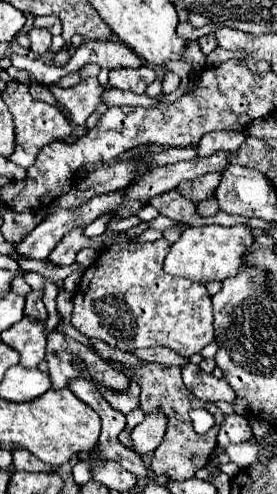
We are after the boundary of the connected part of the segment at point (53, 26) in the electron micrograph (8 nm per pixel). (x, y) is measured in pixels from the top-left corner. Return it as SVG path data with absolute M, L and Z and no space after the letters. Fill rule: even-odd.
M37 16L37 18L35 18L35 26L37 26L37 28L45 28L45 30L49 30L53 36L61 34L59 18L55 18L55 16Z

